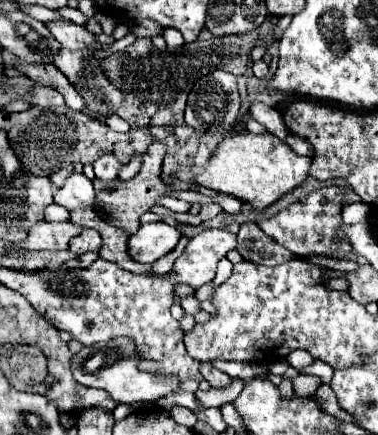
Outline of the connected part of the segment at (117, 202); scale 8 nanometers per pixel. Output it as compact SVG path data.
M154 141L154 145L150 145L148 151L146 151L146 155L144 155L142 171L134 179L130 179L130 181L120 181L120 179L114 179L114 181L98 181L98 179L94 179L94 189L96 189L96 205L94 205L94 211L106 223L116 225L116 227L122 227L128 233L136 233L138 231L138 227L140 227L140 215L146 213L146 211L150 211L152 207L156 207L158 205L158 199L162 195L176 197L176 199L180 199L191 205L193 203L204 205L209 202L217 202L221 205L225 213L238 214L241 212L241 201L232 196L218 194L214 197L208 197L193 190L176 191L176 189L168 187L162 181L162 159L164 159L164 153L166 153L166 145L162 141Z

